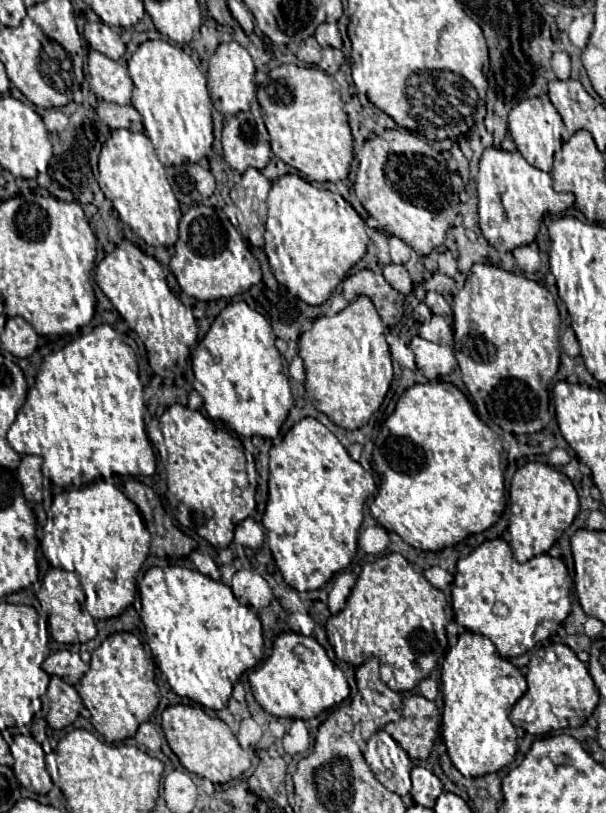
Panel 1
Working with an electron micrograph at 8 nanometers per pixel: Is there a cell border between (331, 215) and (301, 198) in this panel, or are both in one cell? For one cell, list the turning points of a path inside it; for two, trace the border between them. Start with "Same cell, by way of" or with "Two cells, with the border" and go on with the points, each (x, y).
Same cell, by way of (310, 211)

